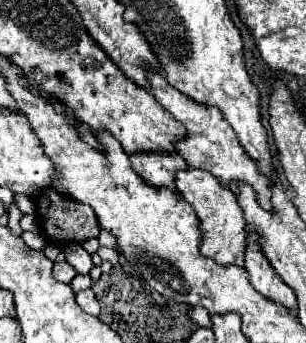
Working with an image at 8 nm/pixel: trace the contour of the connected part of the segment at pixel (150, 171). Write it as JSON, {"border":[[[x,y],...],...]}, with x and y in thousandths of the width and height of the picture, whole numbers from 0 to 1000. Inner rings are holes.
{"border":[[[451,440],[451,452],[425,452],[425,475],[477,534],[556,551],[575,551],[569,499],[608,493],[608,475],[582,446],[542,440]]]}

